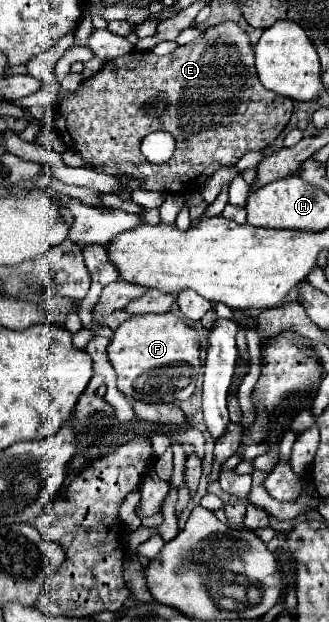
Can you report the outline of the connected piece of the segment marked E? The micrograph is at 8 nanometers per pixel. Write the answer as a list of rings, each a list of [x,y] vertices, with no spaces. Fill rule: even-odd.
[[[223,21],[203,31],[195,41],[177,47],[175,53],[127,53],[107,61],[101,71],[85,79],[75,93],[71,93],[59,103],[55,127],[65,145],[81,155],[85,167],[109,175],[113,173],[139,181],[143,179],[143,187],[147,187],[149,191],[191,195],[217,169],[231,167],[245,153],[263,151],[267,145],[271,145],[285,129],[291,113],[293,101],[289,97],[279,97],[277,93],[261,85],[255,71],[253,47],[247,33],[237,23]],[[151,131],[167,131],[173,135],[177,147],[169,161],[149,163],[143,157],[141,141]]]

